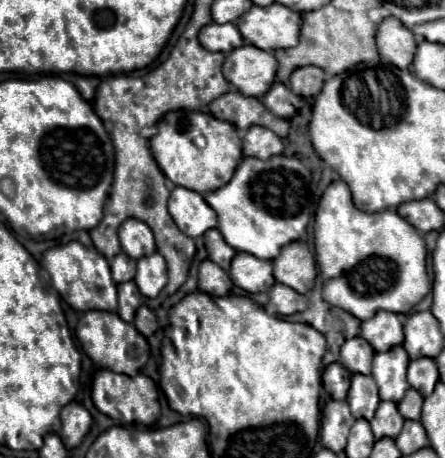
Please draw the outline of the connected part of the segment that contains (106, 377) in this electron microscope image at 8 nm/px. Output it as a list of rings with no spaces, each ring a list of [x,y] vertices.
[[[101,369],[95,375],[93,391],[91,391],[91,399],[101,413],[109,415],[115,421],[117,421],[117,413],[119,413],[121,423],[141,423],[141,425],[153,425],[159,419],[161,409],[159,409],[157,397],[159,397],[159,391],[157,391],[153,379],[149,379],[145,375],[129,377],[129,375],[109,371],[109,369]]]

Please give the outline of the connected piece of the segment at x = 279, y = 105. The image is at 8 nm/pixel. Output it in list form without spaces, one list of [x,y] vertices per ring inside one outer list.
[[[273,83],[273,87],[269,89],[269,93],[265,93],[265,97],[263,97],[263,105],[265,105],[273,115],[283,117],[283,119],[291,119],[293,113],[295,113],[295,107],[289,103],[287,95],[289,95],[287,85],[283,85],[283,83]]]

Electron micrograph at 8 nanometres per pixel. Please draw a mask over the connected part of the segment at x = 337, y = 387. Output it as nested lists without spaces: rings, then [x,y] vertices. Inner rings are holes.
[[[331,363],[323,371],[323,387],[333,399],[345,399],[351,385],[351,373],[341,363]]]

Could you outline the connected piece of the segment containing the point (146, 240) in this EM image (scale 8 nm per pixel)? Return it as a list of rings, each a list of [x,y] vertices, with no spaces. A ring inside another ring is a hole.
[[[127,219],[119,227],[119,241],[123,247],[123,253],[131,259],[145,257],[149,253],[155,253],[155,239],[151,229],[139,221],[139,219]]]

